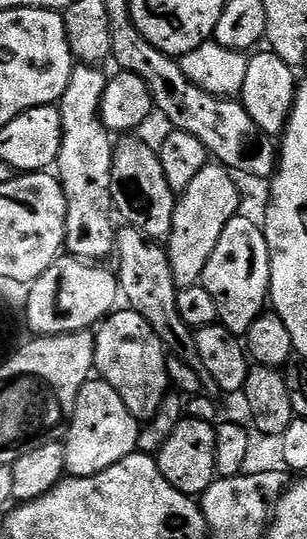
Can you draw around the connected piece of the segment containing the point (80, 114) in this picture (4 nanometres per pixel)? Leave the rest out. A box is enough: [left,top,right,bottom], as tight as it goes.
[55,65,118,260]

